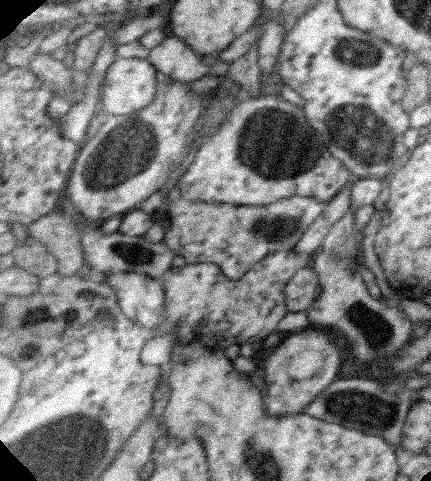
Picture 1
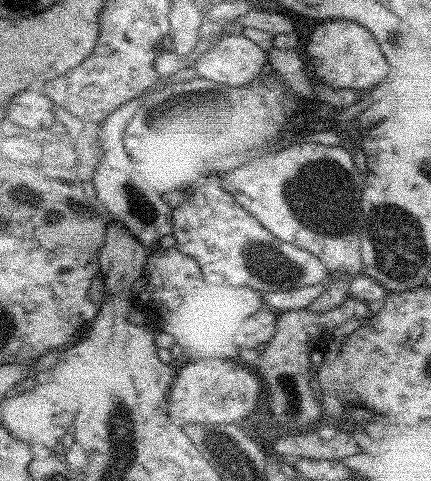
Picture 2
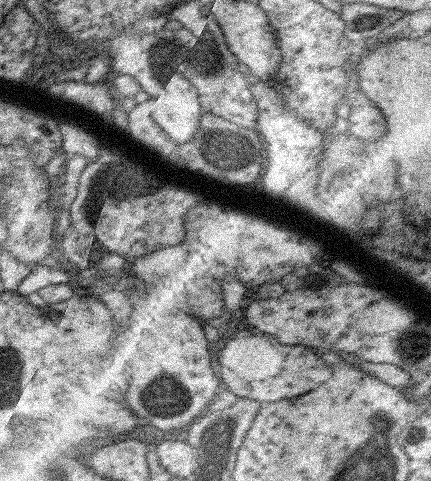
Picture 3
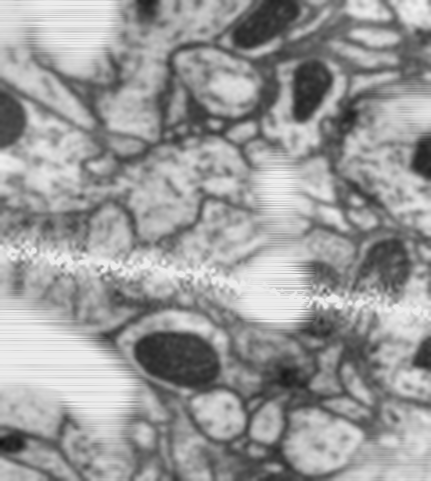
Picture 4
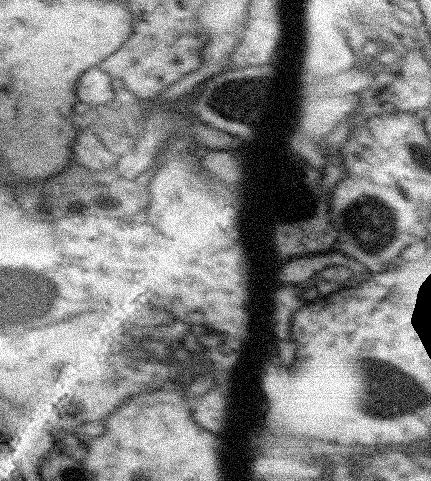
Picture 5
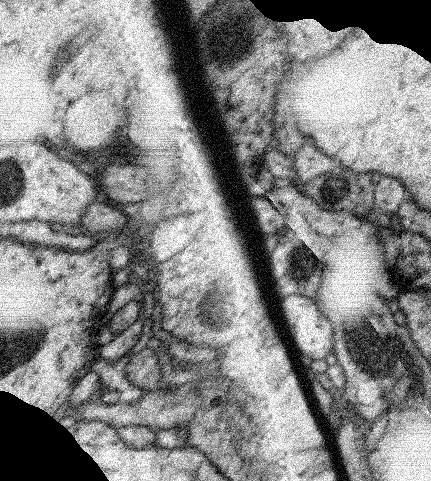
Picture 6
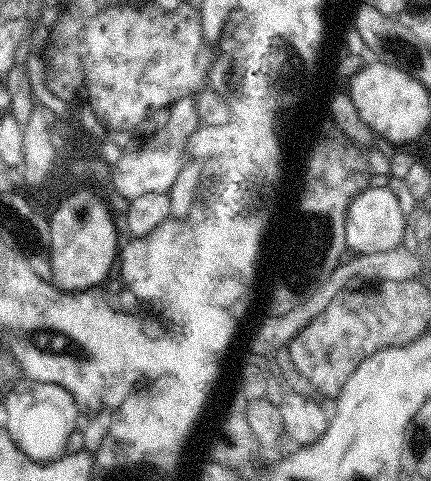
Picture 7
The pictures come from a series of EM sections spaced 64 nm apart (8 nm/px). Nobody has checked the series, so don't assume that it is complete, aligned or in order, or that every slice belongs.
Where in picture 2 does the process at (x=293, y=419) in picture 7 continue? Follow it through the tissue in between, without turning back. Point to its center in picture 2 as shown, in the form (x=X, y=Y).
(x=30, y=110)

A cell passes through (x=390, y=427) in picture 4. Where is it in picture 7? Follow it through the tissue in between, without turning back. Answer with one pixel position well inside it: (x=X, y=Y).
(x=389, y=2)

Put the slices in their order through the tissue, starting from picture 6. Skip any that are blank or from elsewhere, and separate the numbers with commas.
6, 3, 5, 4, 1, 2, 7

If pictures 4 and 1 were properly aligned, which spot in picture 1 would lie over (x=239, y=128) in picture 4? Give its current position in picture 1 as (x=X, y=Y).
(x=294, y=325)

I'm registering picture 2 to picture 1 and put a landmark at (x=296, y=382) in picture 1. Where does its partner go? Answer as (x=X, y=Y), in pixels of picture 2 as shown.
(x=197, y=403)

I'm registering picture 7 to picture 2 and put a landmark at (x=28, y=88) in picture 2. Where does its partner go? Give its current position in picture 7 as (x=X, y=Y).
(x=328, y=418)

